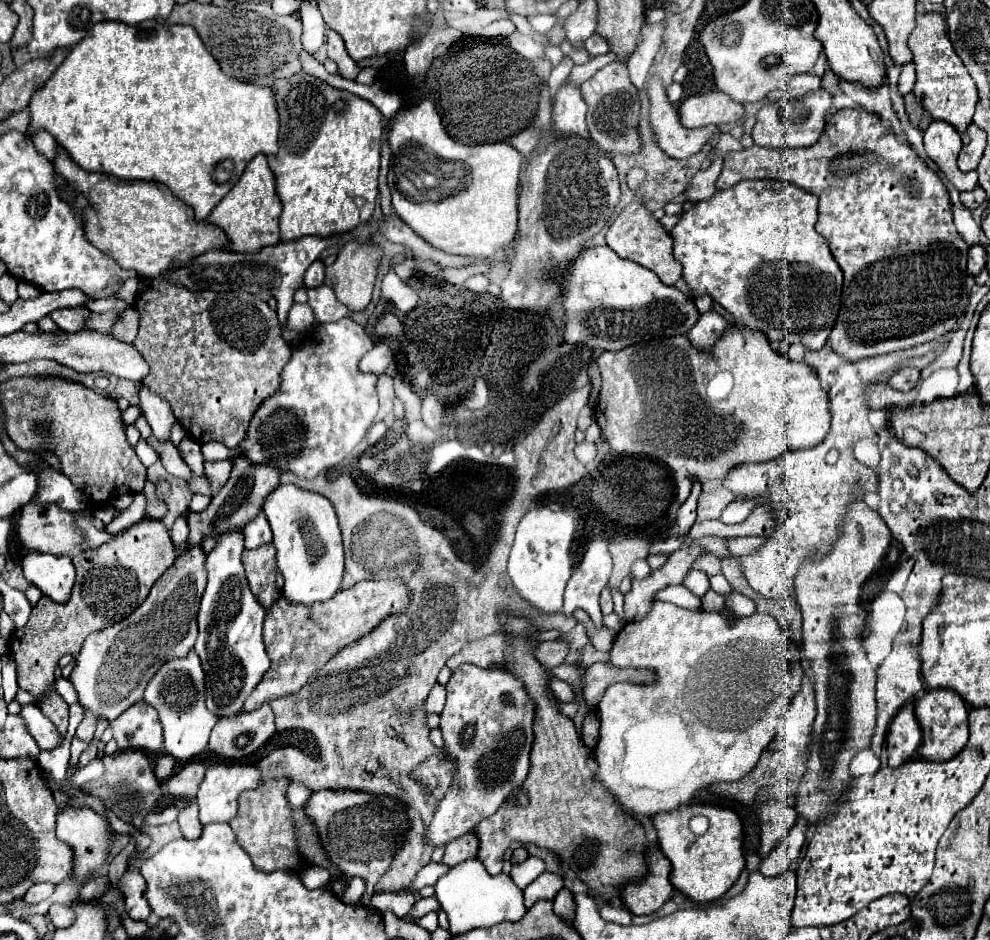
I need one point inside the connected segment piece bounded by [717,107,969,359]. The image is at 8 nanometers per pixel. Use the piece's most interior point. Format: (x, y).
(887, 217)

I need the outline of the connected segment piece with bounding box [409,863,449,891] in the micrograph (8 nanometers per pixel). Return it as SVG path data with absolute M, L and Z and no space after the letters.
M427 863L425 867L421 867L421 871L417 871L415 879L409 885L409 891L419 891L425 885L435 885L439 877L443 877L449 871L449 867L445 867L443 863Z

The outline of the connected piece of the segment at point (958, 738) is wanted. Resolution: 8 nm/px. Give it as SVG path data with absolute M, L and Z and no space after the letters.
M929 689L923 697L915 701L915 717L923 729L923 743L917 753L927 761L949 761L953 759L967 743L967 707L961 695L949 689Z

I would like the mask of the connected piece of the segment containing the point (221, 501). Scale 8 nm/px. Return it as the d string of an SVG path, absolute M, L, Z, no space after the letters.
M239 457L233 461L233 471L229 481L223 485L223 489L211 499L209 507L201 513L189 513L187 523L189 523L189 547L201 545L205 535L217 535L217 531L229 531L229 527L245 527L259 511L265 495L273 487L277 487L281 477L281 471L269 465L255 465L245 457Z

